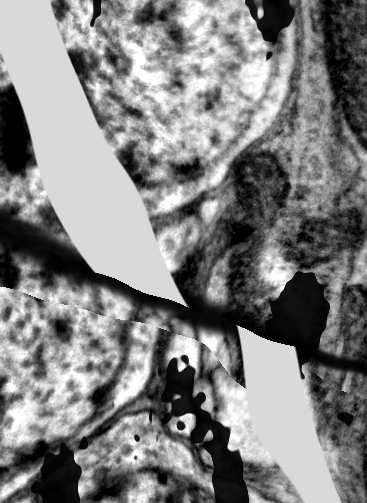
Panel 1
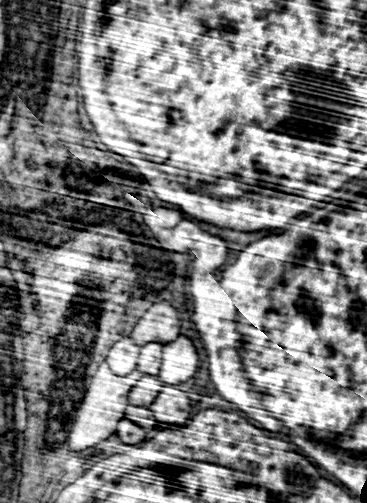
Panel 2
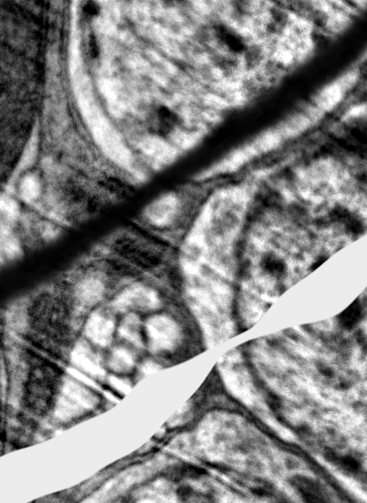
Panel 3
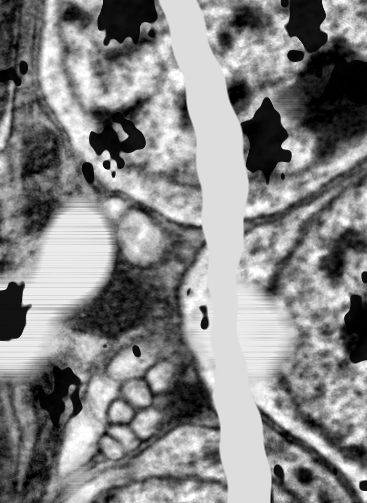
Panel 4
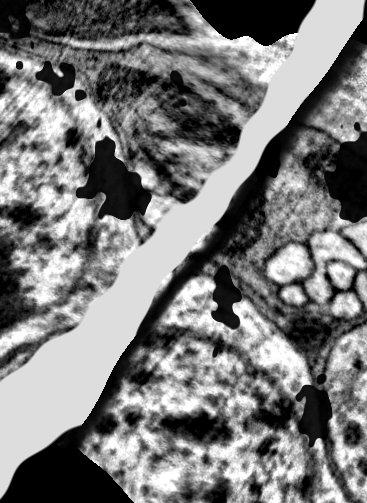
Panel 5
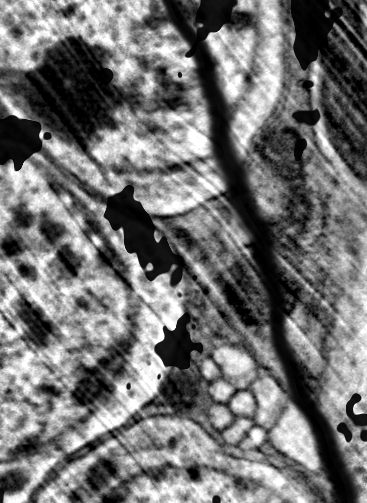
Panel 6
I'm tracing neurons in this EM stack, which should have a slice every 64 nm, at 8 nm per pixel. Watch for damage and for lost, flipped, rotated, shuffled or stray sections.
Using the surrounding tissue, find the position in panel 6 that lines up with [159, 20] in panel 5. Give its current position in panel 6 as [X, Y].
[362, 166]

